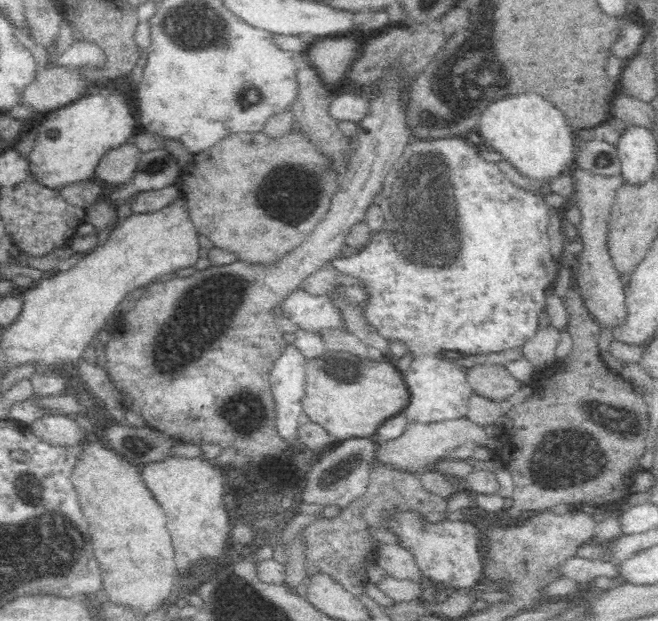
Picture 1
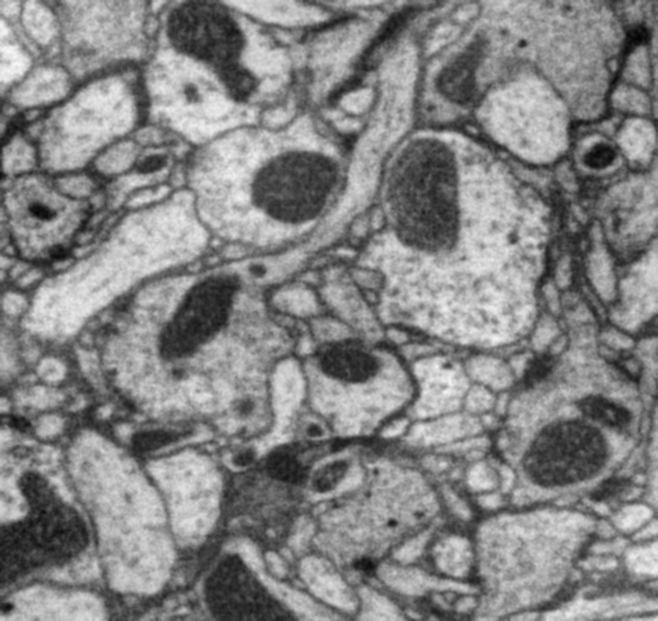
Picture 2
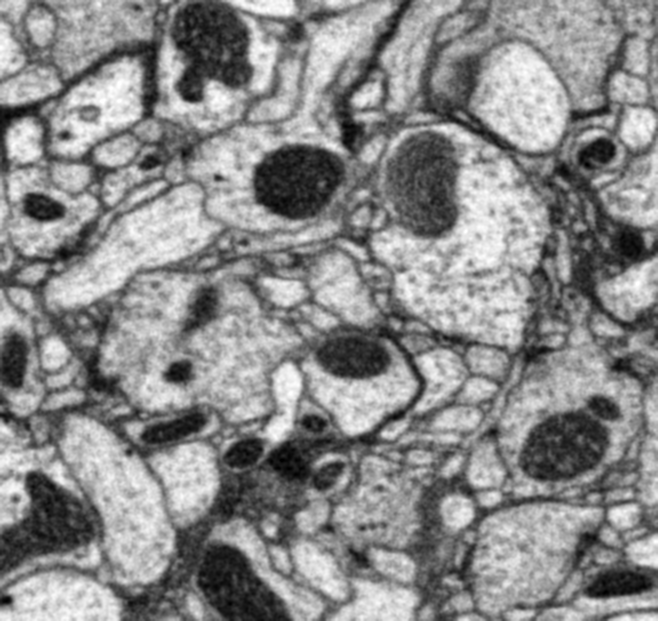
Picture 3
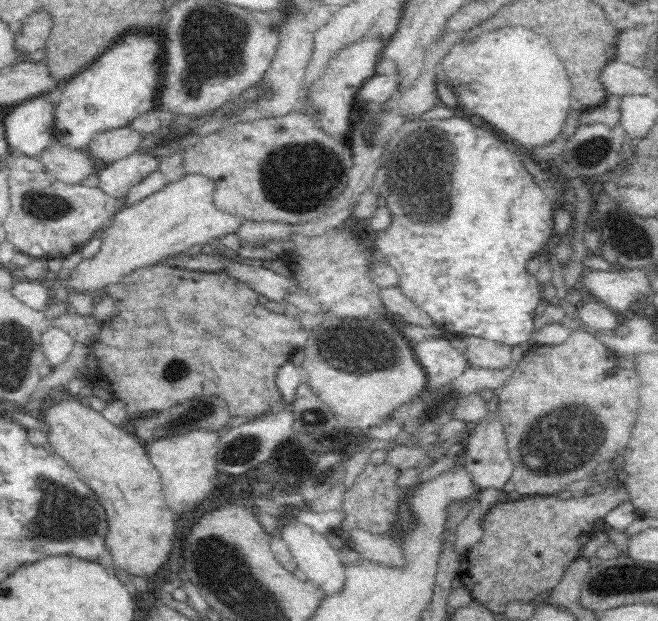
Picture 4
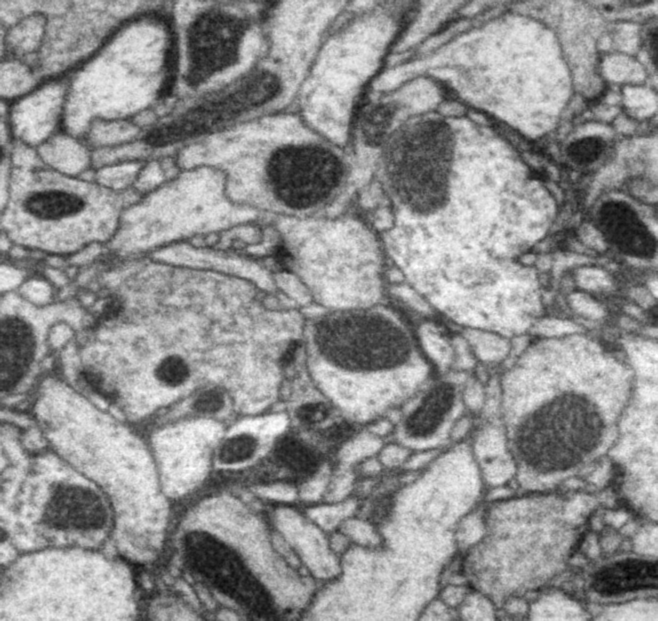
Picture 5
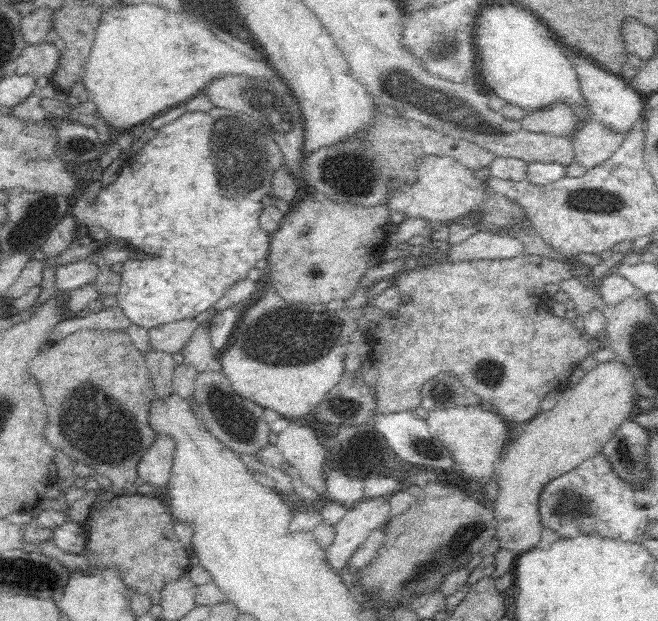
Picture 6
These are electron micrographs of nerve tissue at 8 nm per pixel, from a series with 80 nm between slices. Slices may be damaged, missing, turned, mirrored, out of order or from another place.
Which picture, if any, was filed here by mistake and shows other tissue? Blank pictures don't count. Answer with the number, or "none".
none

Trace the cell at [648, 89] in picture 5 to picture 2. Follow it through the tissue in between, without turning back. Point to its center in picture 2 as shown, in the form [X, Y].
[638, 137]

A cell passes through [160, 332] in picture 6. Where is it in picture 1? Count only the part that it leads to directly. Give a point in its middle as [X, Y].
[495, 382]

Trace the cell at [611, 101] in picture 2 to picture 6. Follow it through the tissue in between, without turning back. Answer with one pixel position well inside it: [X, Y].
[41, 60]

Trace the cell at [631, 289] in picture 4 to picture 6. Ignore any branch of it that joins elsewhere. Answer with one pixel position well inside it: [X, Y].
[70, 277]

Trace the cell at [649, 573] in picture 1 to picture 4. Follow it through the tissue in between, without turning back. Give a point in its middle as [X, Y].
[657, 545]

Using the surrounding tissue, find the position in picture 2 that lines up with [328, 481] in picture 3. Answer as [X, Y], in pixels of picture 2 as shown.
[328, 481]

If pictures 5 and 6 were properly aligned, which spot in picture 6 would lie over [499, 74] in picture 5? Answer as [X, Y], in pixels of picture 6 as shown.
[158, 74]

